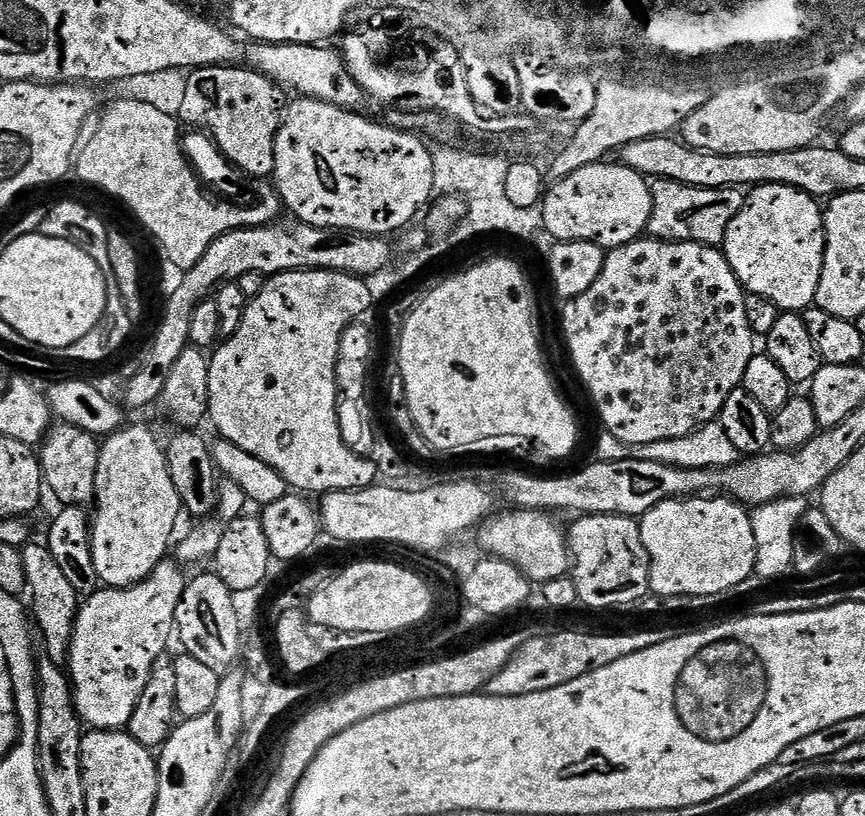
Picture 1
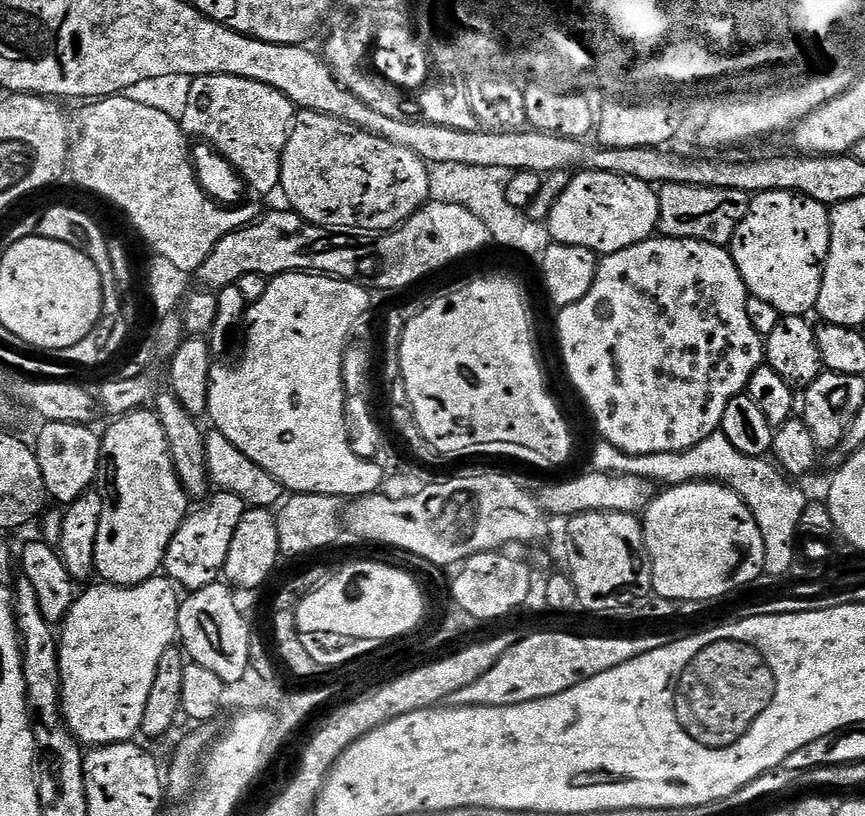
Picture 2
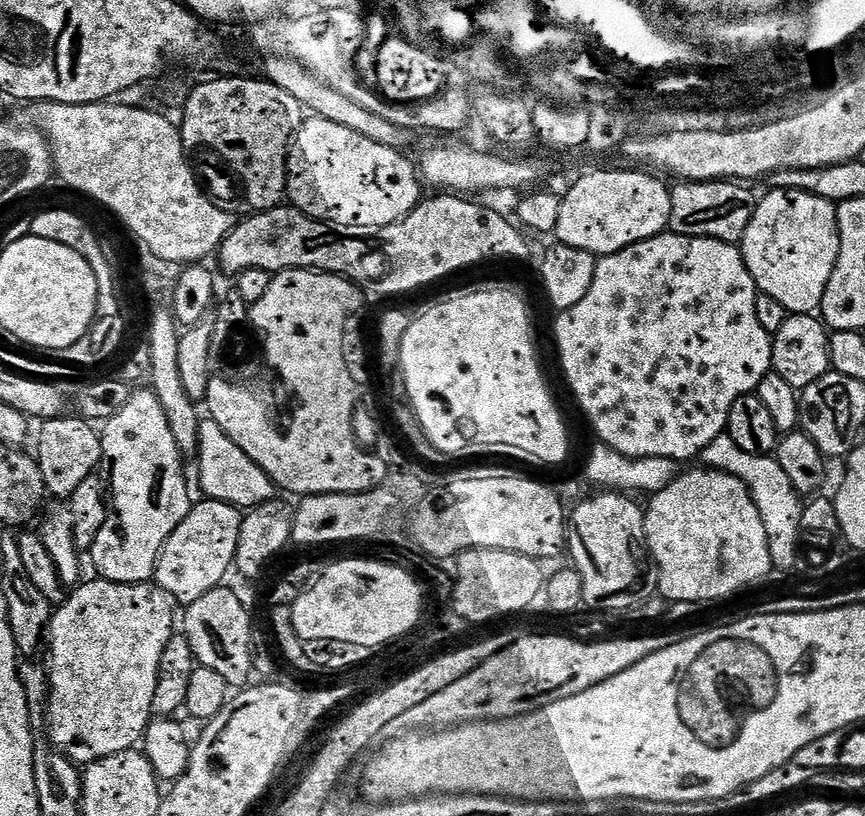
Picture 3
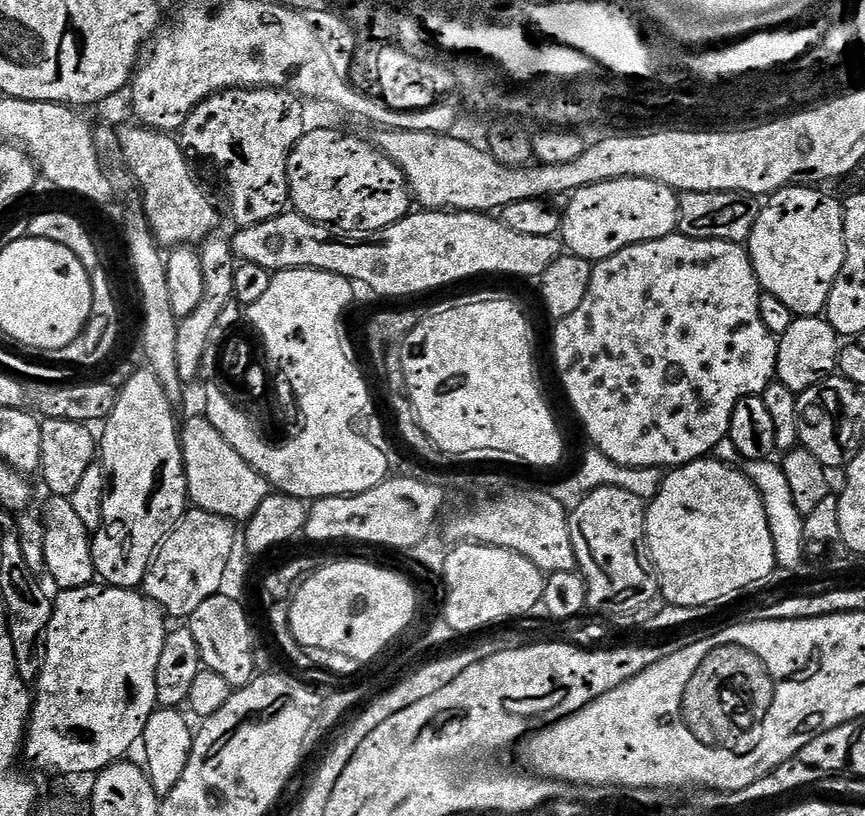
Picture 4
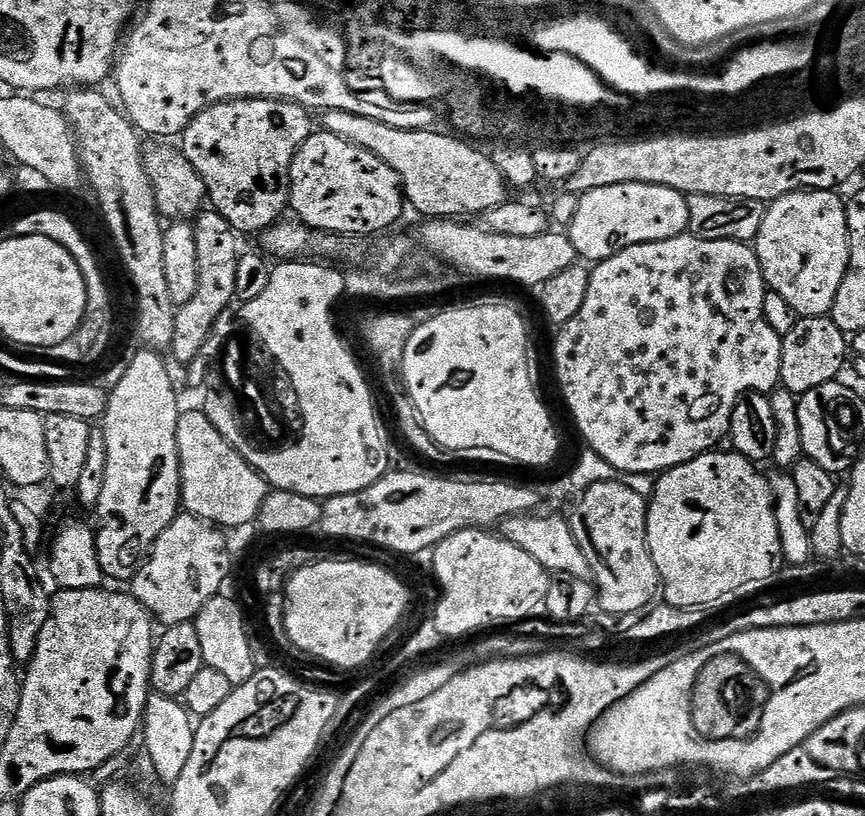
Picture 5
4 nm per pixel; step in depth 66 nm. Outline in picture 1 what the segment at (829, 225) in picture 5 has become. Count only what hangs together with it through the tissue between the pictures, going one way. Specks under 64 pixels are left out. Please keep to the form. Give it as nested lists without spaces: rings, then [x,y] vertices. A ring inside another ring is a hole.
[[[757,184],[745,195],[742,210],[738,210],[738,214],[734,214],[734,218],[726,230],[726,238],[722,245],[724,257],[730,262],[730,270],[734,270],[734,274],[740,280],[740,285],[743,286],[745,293],[761,296],[770,302],[774,302],[774,306],[781,312],[803,313],[805,308],[815,305],[818,282],[822,274],[822,262],[824,261],[824,214],[821,205],[816,204],[819,204],[817,197],[806,194],[797,188],[782,186],[781,184]]]

